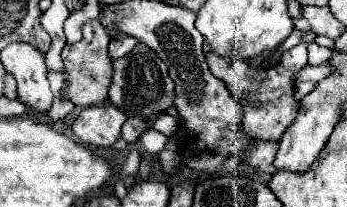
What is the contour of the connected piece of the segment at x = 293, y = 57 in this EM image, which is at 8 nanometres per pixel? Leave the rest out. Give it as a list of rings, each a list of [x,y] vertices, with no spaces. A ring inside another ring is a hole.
[[[308,31],[304,33],[304,41],[298,43],[282,55],[280,63],[268,69],[262,67],[248,67],[246,61],[224,61],[224,57],[216,57],[216,53],[208,53],[206,61],[210,65],[210,71],[218,77],[224,79],[228,85],[230,93],[244,105],[244,121],[242,127],[250,137],[262,139],[262,141],[278,141],[284,133],[284,129],[294,121],[298,103],[294,101],[294,71],[305,67],[308,64],[308,44],[314,42],[316,33]]]

